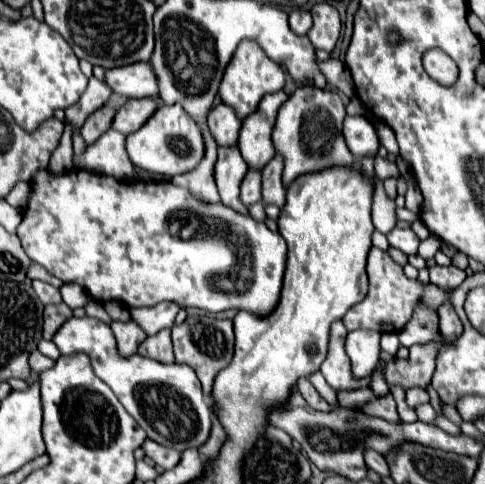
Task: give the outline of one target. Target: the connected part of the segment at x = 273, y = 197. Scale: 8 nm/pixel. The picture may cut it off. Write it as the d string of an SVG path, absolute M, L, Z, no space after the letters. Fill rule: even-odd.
M275 156L265 168L263 168L263 204L277 204L279 208L285 204L285 188L281 182L281 170L283 160L281 156Z

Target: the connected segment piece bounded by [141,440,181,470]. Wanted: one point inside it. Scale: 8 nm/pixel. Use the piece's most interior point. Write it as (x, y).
(165, 458)

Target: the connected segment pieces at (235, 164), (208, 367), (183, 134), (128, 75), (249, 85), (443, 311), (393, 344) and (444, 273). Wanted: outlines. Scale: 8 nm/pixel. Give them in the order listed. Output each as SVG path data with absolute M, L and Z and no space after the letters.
M237 146L219 148L219 156L215 164L215 184L219 188L221 202L231 206L237 212L249 215L247 207L237 202L245 172L247 172L247 164L241 158Z
M187 316L187 320L181 326L173 326L171 336L173 336L175 360L189 364L197 372L197 376L203 384L203 394L209 396L213 378L233 358L233 322L229 318L219 320L219 318L211 318L211 316Z
M181 104L157 108L157 112L137 132L127 136L125 148L135 166L163 176L191 172L201 162L201 156L205 156L201 128L197 128L197 122L181 108Z
M137 62L137 64L127 64L121 68L111 68L107 70L105 82L107 86L113 88L113 92L129 96L129 98L159 96L157 76L149 62Z
M245 40L239 44L237 52L233 54L233 58L225 70L225 76L219 86L219 96L221 96L223 104L231 106L237 112L239 120L245 120L249 114L253 114L257 110L257 106L265 94L281 90L283 84L285 84L283 68L279 64L275 64L271 58L267 58L267 54L255 42Z
M445 302L445 304L437 310L437 314L439 314L439 320L441 320L441 330L443 330L443 334L445 334L447 338L457 338L457 336L463 332L461 320L459 320L459 316L457 316L457 312L453 310L451 304Z
M383 334L383 336L381 336L381 348L383 348L387 354L395 356L395 354L397 354L397 348L399 348L397 334Z
M433 266L429 268L429 280L441 288L457 288L465 280L465 270L455 266Z

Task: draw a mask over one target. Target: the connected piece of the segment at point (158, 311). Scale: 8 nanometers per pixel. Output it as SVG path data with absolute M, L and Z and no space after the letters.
M161 302L153 308L133 308L131 318L147 332L147 336L153 336L163 328L171 328L179 310L181 310L179 304Z

